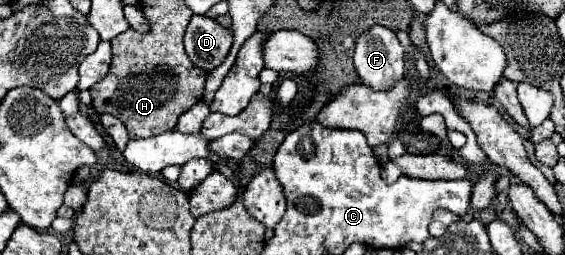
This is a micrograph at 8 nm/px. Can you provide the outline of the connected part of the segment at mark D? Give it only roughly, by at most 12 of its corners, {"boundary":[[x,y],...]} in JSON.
{"boundary":[[192,16],[184,46],[194,66],[210,72],[232,46],[232,32]]}

